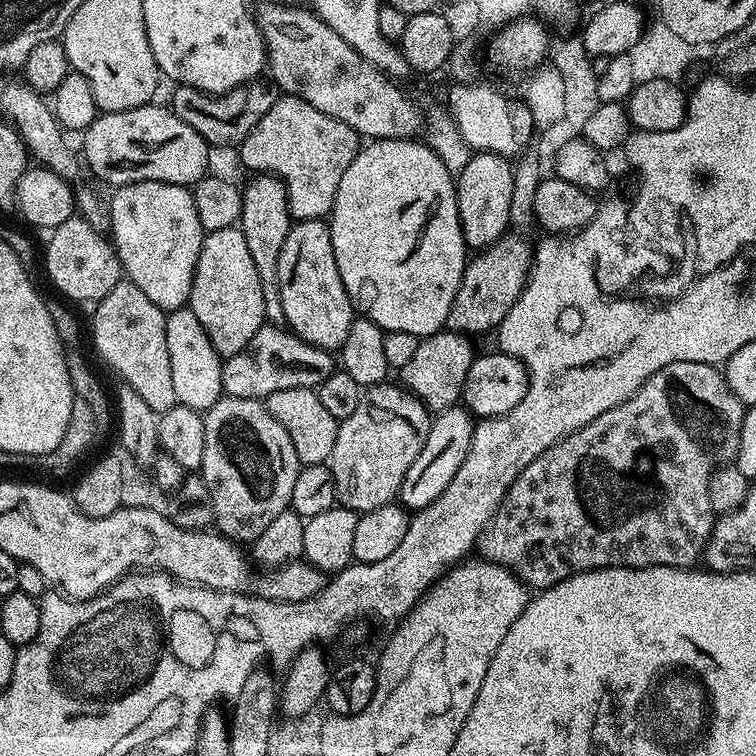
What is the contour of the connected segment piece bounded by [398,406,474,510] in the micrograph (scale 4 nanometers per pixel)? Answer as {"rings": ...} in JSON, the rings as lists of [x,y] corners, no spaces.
{"rings":[[[457,406],[448,408],[433,419],[430,434],[426,438],[426,446],[422,446],[422,454],[414,458],[414,466],[406,470],[406,478],[400,487],[399,503],[408,510],[428,508],[454,482],[454,474],[466,462],[466,454],[472,445],[474,417],[467,408]]]}

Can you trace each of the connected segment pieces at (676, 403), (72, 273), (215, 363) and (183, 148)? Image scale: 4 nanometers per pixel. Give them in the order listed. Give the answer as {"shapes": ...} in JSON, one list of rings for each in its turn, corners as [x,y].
{"shapes":[[[[674,362],[651,376],[630,400],[614,406],[614,410],[606,410],[594,422],[582,426],[574,434],[558,441],[550,450],[546,450],[530,466],[526,466],[523,474],[510,486],[500,504],[499,513],[494,521],[495,527],[504,531],[504,544],[508,547],[506,567],[514,572],[525,586],[532,590],[553,588],[558,582],[570,578],[574,574],[582,574],[599,568],[649,568],[650,566],[670,566],[671,568],[687,568],[701,563],[704,547],[712,536],[714,513],[712,511],[712,477],[721,466],[728,466],[740,454],[740,439],[744,425],[745,405],[740,403],[732,393],[723,371],[715,364],[702,362]]],[[[79,215],[71,216],[62,226],[51,229],[48,249],[44,252],[44,268],[52,279],[52,284],[64,296],[72,300],[92,300],[98,302],[114,290],[122,279],[120,259],[112,241],[105,233],[94,230],[90,222]]],[[[185,306],[175,308],[165,315],[166,350],[170,350],[170,370],[174,381],[176,403],[190,406],[198,413],[205,413],[213,408],[224,396],[222,386],[222,357],[214,350],[206,330],[202,330],[202,322],[194,318],[192,309]]],[[[159,102],[151,104],[143,104],[134,110],[126,110],[125,112],[105,112],[97,115],[96,121],[88,127],[88,131],[83,133],[82,140],[84,140],[84,152],[82,148],[82,160],[85,165],[88,164],[92,167],[92,172],[100,180],[109,180],[112,186],[123,186],[126,184],[137,184],[143,180],[150,182],[166,182],[167,184],[183,184],[185,186],[195,186],[198,181],[204,179],[209,175],[210,168],[208,168],[208,152],[210,146],[202,138],[202,134],[198,134],[198,130],[194,130],[191,126],[186,126],[186,122],[182,122],[182,118],[178,118],[178,114],[172,112],[171,107],[165,106],[164,108]]]]}

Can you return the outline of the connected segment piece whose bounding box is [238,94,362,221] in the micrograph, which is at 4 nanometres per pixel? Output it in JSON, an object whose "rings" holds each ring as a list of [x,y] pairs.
{"rings":[[[281,95],[279,100],[270,106],[270,111],[250,130],[250,134],[240,145],[240,160],[252,171],[252,174],[267,174],[284,185],[288,195],[288,213],[293,221],[297,220],[324,220],[331,213],[338,186],[342,182],[342,174],[350,162],[360,153],[362,138],[346,122],[338,122],[338,118],[330,118],[330,114],[322,114],[322,110],[314,110],[310,102],[297,96]]]}

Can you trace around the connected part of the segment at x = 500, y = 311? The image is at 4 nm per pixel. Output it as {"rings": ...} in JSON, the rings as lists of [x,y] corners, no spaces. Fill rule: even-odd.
{"rings":[[[510,234],[499,238],[491,247],[479,251],[467,263],[463,280],[460,283],[458,294],[455,295],[448,315],[447,329],[461,332],[467,336],[475,336],[492,329],[499,329],[519,300],[528,279],[531,276],[534,263],[534,248],[530,243]]]}

